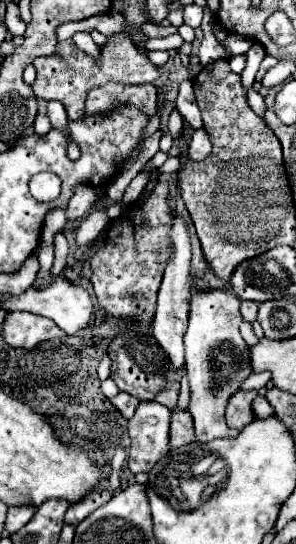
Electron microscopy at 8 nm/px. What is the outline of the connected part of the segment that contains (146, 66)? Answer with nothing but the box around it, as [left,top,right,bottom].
[33,33,160,121]

